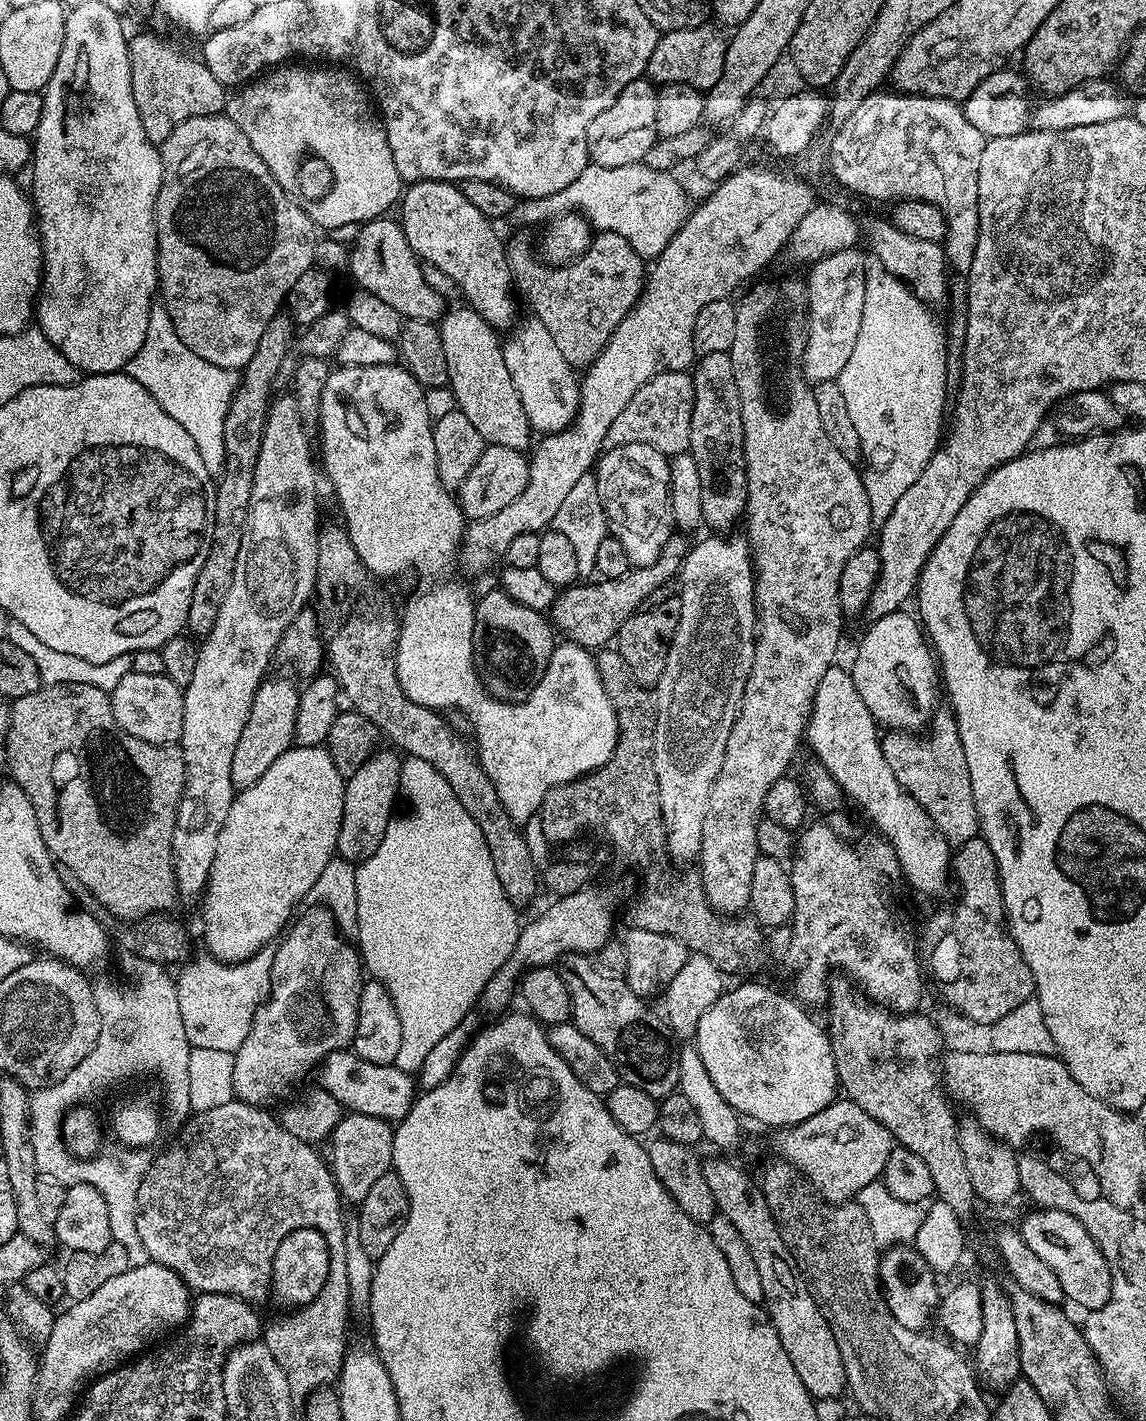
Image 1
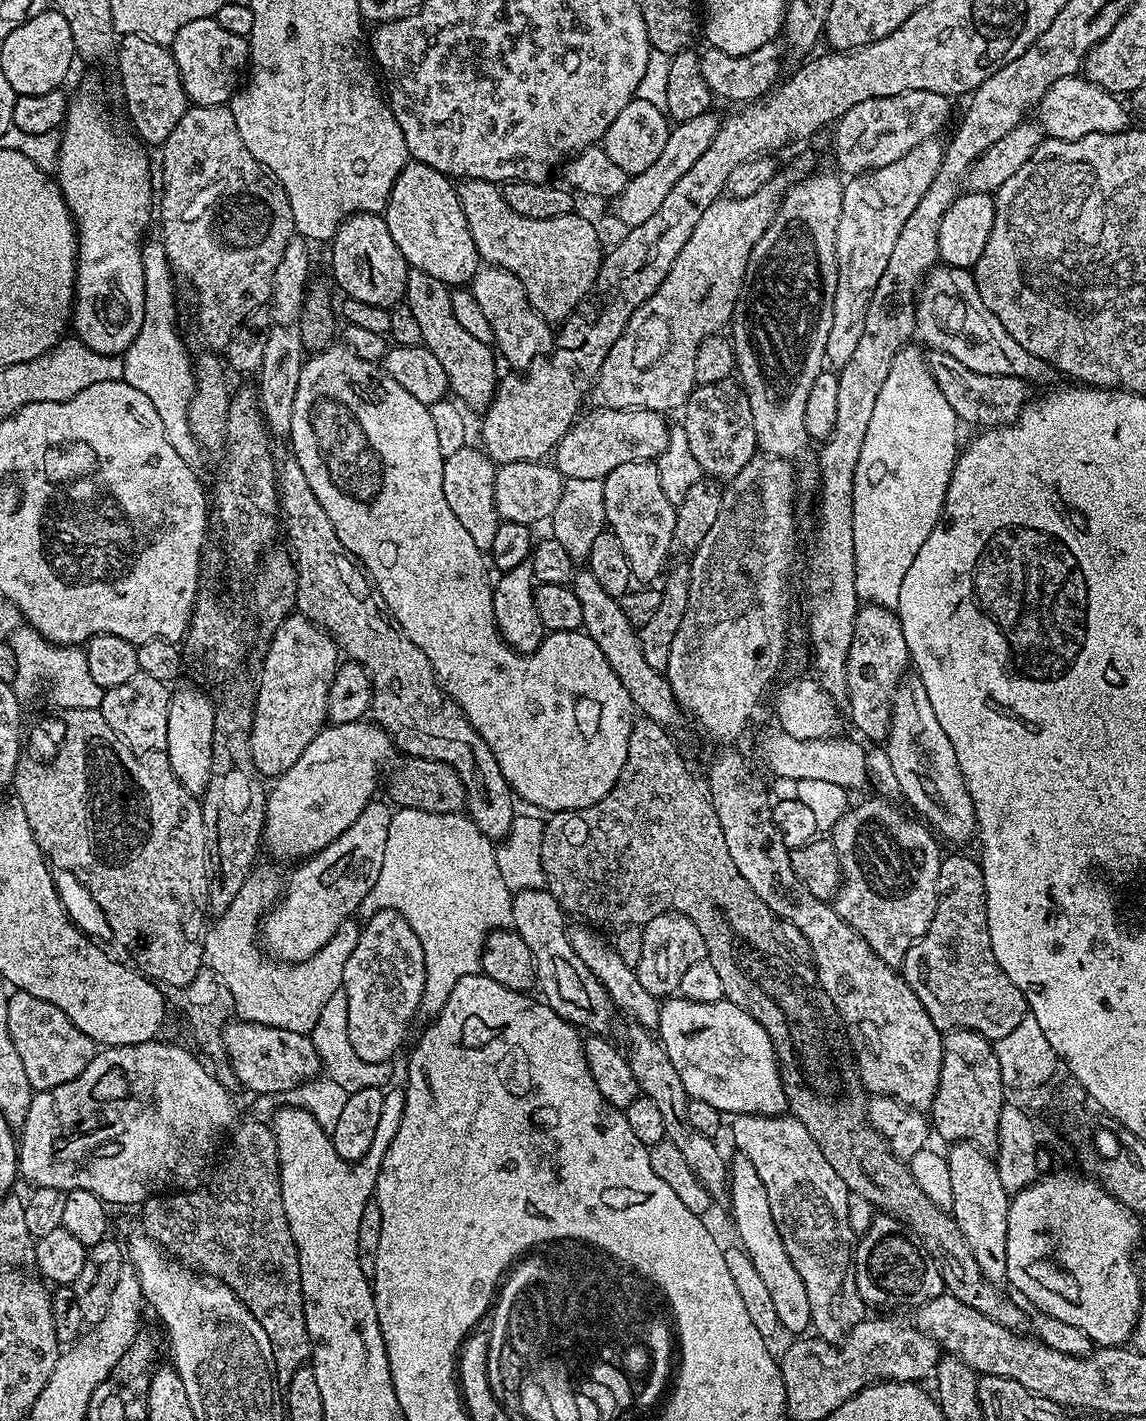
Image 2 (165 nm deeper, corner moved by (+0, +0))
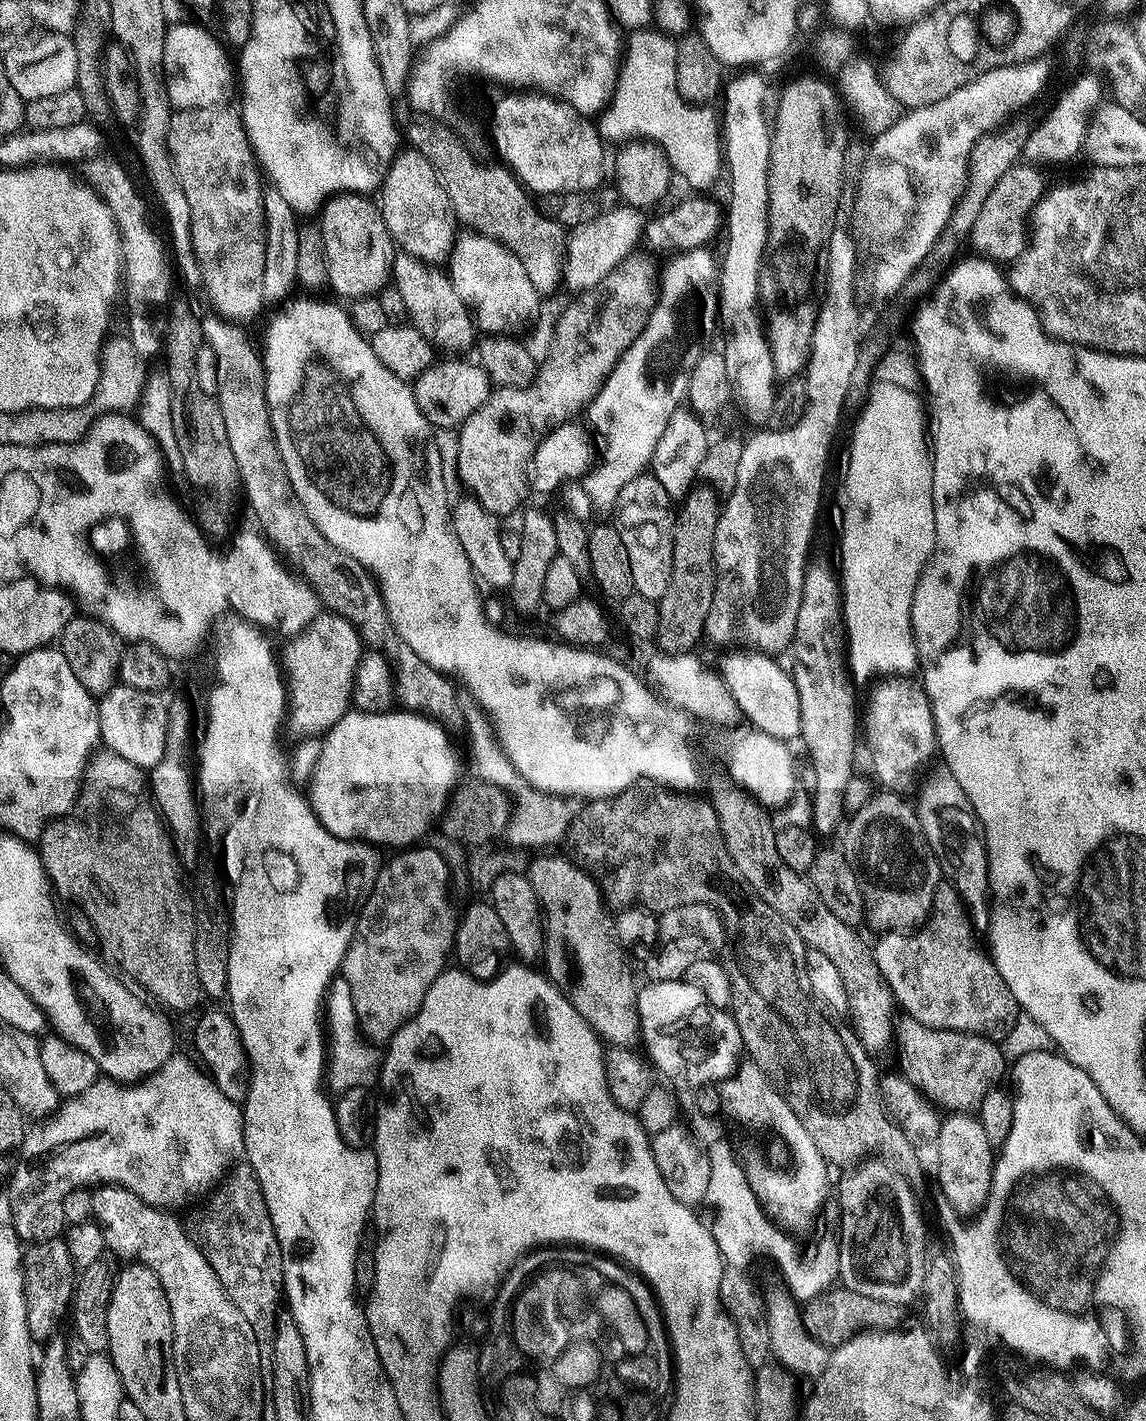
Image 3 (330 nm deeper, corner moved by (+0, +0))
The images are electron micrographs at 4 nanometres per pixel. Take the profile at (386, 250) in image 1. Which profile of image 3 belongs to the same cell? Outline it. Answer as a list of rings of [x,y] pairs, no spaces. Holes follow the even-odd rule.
[[[337,192],[324,201],[318,223],[328,267],[327,287],[347,298],[376,296],[389,283],[394,255],[392,236],[386,230],[377,201],[364,194]]]

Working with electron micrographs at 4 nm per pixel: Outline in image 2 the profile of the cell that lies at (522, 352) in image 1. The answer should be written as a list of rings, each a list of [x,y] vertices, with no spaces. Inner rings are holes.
[[[481,267],[476,277],[470,281],[470,289],[479,309],[486,314],[493,331],[493,341],[499,355],[508,359],[509,369],[527,370],[534,362],[547,357],[554,347],[554,332],[548,321],[542,319],[534,310],[526,290],[514,274],[501,268]],[[500,347],[500,348],[499,348]],[[504,355],[504,356],[503,356]],[[540,356],[540,357],[539,357]]]

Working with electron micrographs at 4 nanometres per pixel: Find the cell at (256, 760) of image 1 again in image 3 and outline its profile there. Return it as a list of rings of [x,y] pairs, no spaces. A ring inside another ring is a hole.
[[[321,610],[313,615],[308,628],[299,635],[289,639],[282,648],[282,672],[286,677],[286,691],[288,693],[288,707],[286,709],[286,724],[293,728],[297,737],[320,736],[333,728],[345,714],[353,707],[352,687],[358,670],[358,662],[362,655],[362,641],[360,633],[346,618],[337,612]]]

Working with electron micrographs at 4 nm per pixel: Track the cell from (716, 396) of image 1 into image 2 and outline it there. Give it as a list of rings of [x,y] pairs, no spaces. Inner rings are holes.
[[[729,378],[722,382],[710,382],[692,389],[688,402],[682,409],[684,421],[682,427],[690,442],[690,450],[698,461],[701,473],[707,474],[717,482],[733,480],[758,455],[756,435],[754,434],[754,417],[750,414],[750,402],[746,398],[743,387],[735,379]]]

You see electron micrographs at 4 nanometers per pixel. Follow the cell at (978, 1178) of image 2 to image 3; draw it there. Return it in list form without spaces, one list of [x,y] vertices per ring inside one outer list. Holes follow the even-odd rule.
[[[966,1112],[945,1115],[940,1122],[934,1151],[940,1192],[948,1199],[949,1206],[956,1212],[979,1212],[988,1197],[994,1163],[994,1145],[990,1138],[986,1138],[986,1130],[982,1130],[980,1119]]]

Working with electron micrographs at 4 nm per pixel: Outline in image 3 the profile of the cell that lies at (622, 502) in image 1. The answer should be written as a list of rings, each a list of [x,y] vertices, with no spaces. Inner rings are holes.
[[[651,474],[635,476],[618,494],[614,505],[616,520],[614,526],[622,534],[622,543],[630,557],[630,578],[632,591],[642,598],[659,602],[666,590],[670,590],[672,563],[674,562],[674,542],[672,528],[676,524],[674,501],[662,490],[662,482]]]

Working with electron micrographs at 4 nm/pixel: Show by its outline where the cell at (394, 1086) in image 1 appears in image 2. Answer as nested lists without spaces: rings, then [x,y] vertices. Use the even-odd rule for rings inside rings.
[[[229,1022],[223,1029],[223,1041],[237,1081],[243,1086],[245,1084],[252,1094],[294,1090],[299,1084],[317,1079],[322,1072],[320,1059],[314,1050],[314,1042],[311,1035],[276,1029],[274,1026],[268,1025]]]

